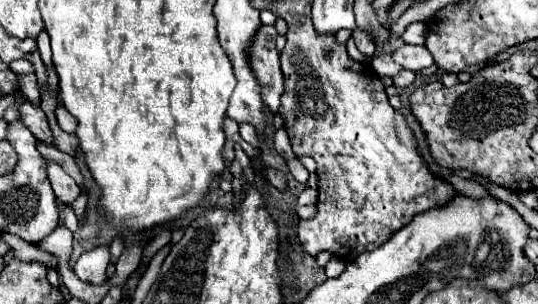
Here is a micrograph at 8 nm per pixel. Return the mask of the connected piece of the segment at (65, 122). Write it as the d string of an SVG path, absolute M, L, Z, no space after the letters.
M58 105L55 116L61 129L69 134L74 133L78 122L62 105Z

